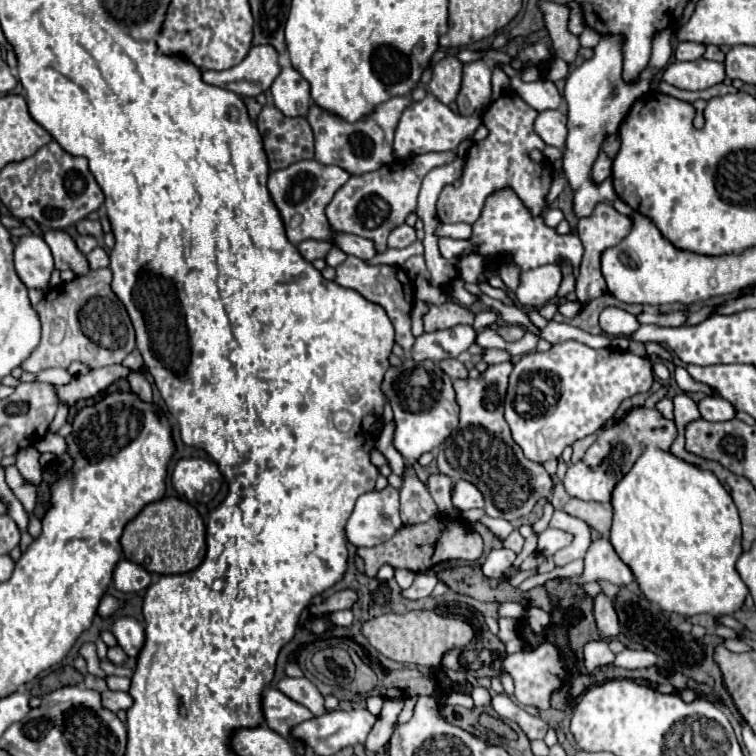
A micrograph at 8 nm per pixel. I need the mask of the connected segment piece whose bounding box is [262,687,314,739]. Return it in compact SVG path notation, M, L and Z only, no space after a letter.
M268 687L262 695L262 711L264 711L264 721L270 729L280 733L282 737L288 739L288 733L294 725L312 719L314 715L300 703L292 701L286 697L280 689Z

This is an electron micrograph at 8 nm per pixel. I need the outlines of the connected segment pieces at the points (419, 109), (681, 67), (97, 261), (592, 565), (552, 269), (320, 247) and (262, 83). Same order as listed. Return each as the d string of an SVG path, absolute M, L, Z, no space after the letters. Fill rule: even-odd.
M430 91L422 101L414 101L410 107L404 109L396 135L394 135L394 159L402 161L414 155L424 155L424 153L444 153L444 151L456 151L462 141L472 141L476 129L482 123L482 113L474 113L470 117L460 117L456 115L448 105L440 103Z
M698 59L690 63L674 61L664 69L662 79L678 89L702 91L716 83L722 83L726 79L726 71L722 63L708 61L708 59Z
M102 247L92 249L92 251L86 255L86 259L88 259L88 263L90 263L90 269L108 267L108 263L110 263L110 259L108 259L108 255L106 255L106 251L104 251Z
M608 539L592 541L586 557L584 557L584 573L580 575L582 583L588 581L610 581L616 585L628 585L634 581L632 569L616 555L612 543Z
M548 263L540 265L536 269L528 269L520 273L520 285L518 285L518 303L524 307L542 307L546 301L556 297L558 287L562 281L562 265L560 263Z
M302 241L298 245L298 251L300 255L306 259L306 261L314 261L314 259L326 259L326 255L330 253L332 245L328 241Z
M258 45L252 47L238 65L224 71L204 71L202 77L210 85L244 97L256 97L272 87L278 73L278 53L270 49L270 45Z

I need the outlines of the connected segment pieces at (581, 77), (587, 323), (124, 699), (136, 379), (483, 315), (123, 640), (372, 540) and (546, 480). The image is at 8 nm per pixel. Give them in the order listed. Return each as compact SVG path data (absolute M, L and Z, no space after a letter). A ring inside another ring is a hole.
M672 27L654 33L650 61L644 67L644 71L640 71L638 77L630 83L626 83L622 77L624 35L602 35L600 43L594 47L594 57L586 59L566 78L563 97L568 105L568 139L566 139L564 155L562 155L562 167L558 169L558 173L572 187L574 215L578 219L590 217L590 213L600 201L614 201L617 197L611 178L602 183L594 183L592 167L600 155L604 141L618 131L632 103L650 91L650 83L654 81L656 73L660 73L668 65L672 57L672 35L674 35Z
M604 293L602 297L592 299L590 303L586 303L586 305L582 307L582 311L580 311L574 319L564 319L560 313L556 313L556 315L554 315L554 321L574 325L574 327L584 329L584 331L588 331L588 333L592 333L592 335L602 335L604 331L602 331L602 327L598 325L598 315L600 315L600 311L602 311L604 307L610 307L610 305L612 305L612 307L620 307L620 309L632 313L632 315L642 313L642 305L628 305L628 303L618 301L614 295Z
M104 691L102 693L102 705L110 711L128 709L132 705L132 697L128 693L120 693L120 691Z
M130 373L128 377L130 381L130 387L132 387L132 393L140 397L140 401L146 401L146 403L152 403L152 385L148 383L148 379L140 373Z
M486 309L486 311L478 311L478 313L474 315L474 323L472 323L472 327L474 327L474 329L484 329L484 327L494 325L496 319L498 319L498 315L496 315L494 311L490 311L490 309Z
M118 617L112 623L112 633L128 657L136 657L144 645L144 627L134 617Z
M392 485L360 495L344 527L346 539L356 547L374 547L388 541L402 527L398 509L398 491Z
M512 363L490 365L478 379L456 379L456 403L460 407L460 423L450 437L440 445L438 469L450 479L466 479L474 483L486 501L486 515L506 521L530 515L538 499L548 497L552 491L552 479L540 463L528 461L522 449L514 443L510 427L504 421L504 397L508 389L508 377Z

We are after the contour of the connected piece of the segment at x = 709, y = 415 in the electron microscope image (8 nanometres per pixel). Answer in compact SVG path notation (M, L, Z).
M704 397L698 403L698 409L706 421L730 421L736 417L734 405L722 397Z

